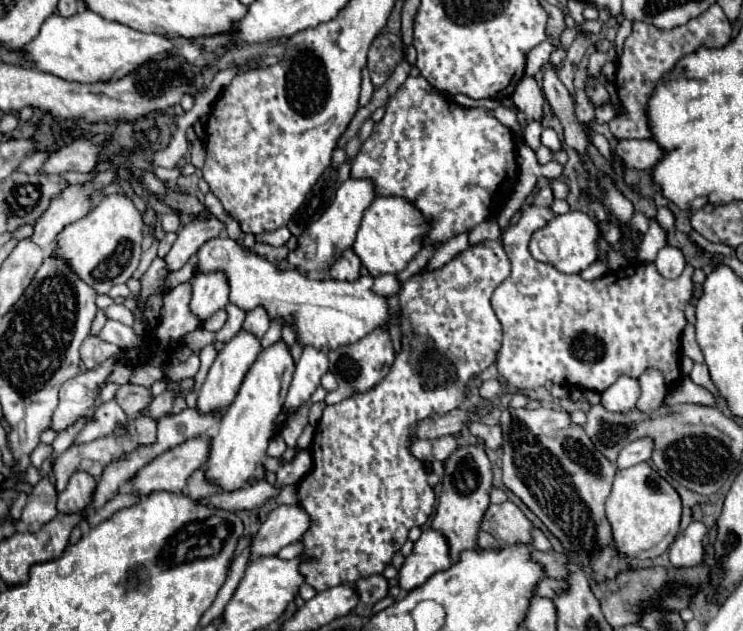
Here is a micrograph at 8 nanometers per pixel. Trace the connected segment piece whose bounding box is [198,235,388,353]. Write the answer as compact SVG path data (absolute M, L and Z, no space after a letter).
M226 235L214 237L198 249L198 271L204 271L204 273L224 271L228 275L228 283L230 283L230 303L238 305L244 311L250 311L256 305L262 305L262 307L266 307L270 319L278 319L282 325L294 321L298 327L298 339L302 341L302 345L312 345L324 353L328 353L340 345L354 343L354 341L362 339L364 335L368 335L370 331L374 331L376 327L388 325L388 303L384 297L372 293L372 277L368 273L362 275L358 281L348 283L348 281L334 281L334 279L310 279L310 277L304 277L296 269L280 271L274 263L266 261L256 251L240 247L234 239L230 239Z

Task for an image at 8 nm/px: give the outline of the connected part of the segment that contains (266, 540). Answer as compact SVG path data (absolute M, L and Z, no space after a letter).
M280 505L262 523L258 535L252 539L252 557L276 555L282 547L300 541L310 529L312 521L302 505Z

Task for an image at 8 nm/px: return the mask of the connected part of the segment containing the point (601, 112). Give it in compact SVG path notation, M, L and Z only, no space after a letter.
M608 103L608 105L602 105L602 107L596 107L596 121L598 121L598 123L608 123L614 115L616 115L614 103Z

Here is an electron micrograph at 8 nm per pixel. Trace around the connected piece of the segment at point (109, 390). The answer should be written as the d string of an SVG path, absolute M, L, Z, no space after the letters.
M108 383L102 391L100 391L100 395L96 397L96 403L94 403L94 407L100 407L102 403L106 403L106 401L110 401L110 399L114 399L114 393L116 393L116 389L118 389L118 385L116 383Z

